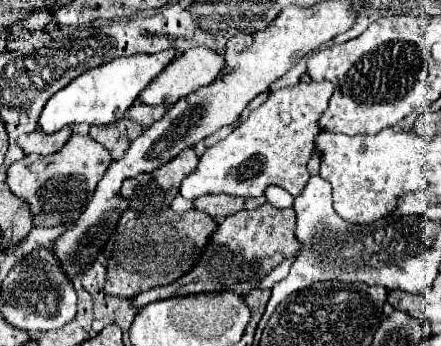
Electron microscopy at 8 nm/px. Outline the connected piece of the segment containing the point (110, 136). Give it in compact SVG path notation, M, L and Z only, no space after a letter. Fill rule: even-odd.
M122 119L110 127L90 127L90 137L102 143L114 159L122 159L130 143L144 133L144 127L132 119Z

